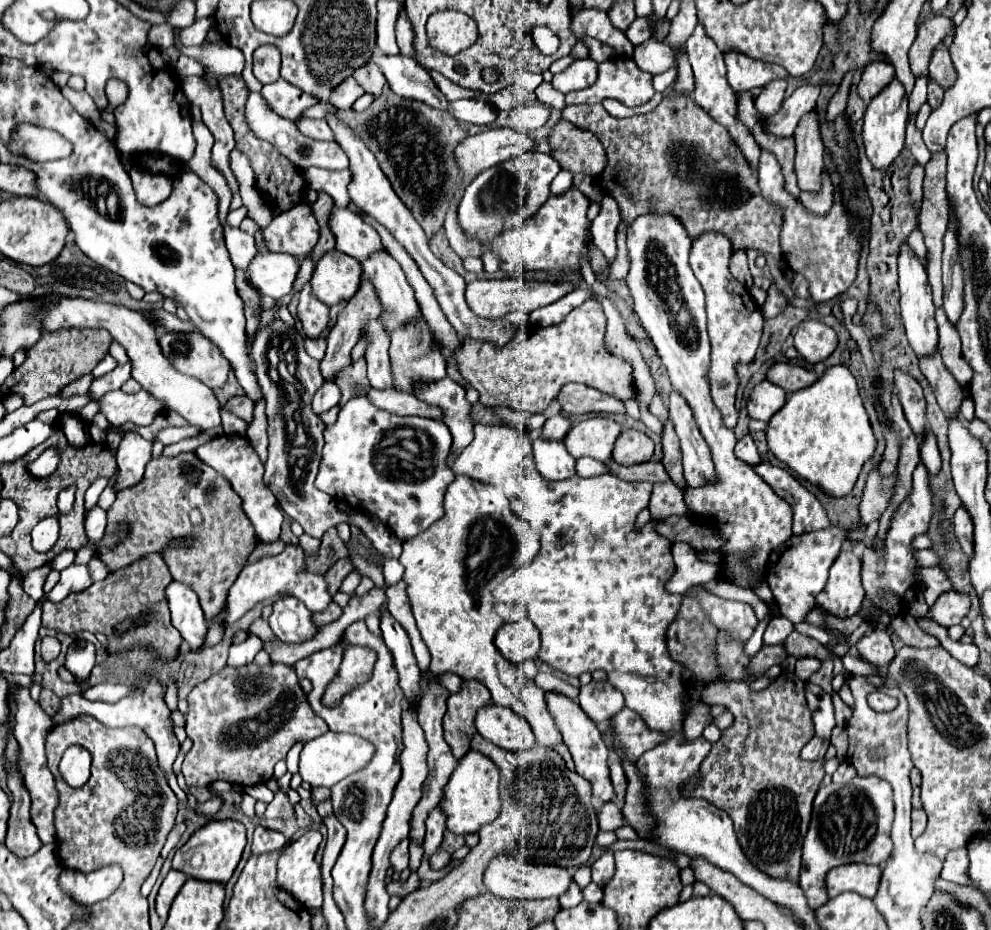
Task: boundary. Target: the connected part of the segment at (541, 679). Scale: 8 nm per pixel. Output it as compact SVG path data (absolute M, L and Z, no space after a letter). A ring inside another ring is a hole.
M538 672L534 681L536 685L542 688L545 692L558 692L568 696L573 700L578 699L580 692L579 688L571 686L566 681L561 680L551 674Z

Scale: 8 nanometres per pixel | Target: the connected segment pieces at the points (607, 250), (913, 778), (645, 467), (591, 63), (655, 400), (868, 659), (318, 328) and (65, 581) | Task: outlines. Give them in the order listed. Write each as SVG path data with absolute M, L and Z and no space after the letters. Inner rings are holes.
M604 195L602 199L602 209L600 215L592 221L590 231L594 245L602 249L604 257L612 263L616 259L616 243L614 243L614 233L620 223L620 211L616 207L616 201L612 201L610 195Z
M913 768L910 773L910 783L912 784L912 807L920 809L920 771Z
M608 461L606 463L608 473L622 479L622 481L648 481L648 483L658 483L658 481L670 481L666 469L662 463L656 461L648 461L648 463L640 463L640 465L618 465L616 461Z
M578 59L566 71L554 75L552 85L562 93L570 93L576 89L586 89L596 81L598 63L594 59Z
M652 397L652 401L648 403L648 411L650 411L652 415L656 415L660 421L664 421L666 415L668 415L668 409L662 405L662 399L660 399L660 397Z
M876 629L876 631L870 631L868 635L864 635L858 645L858 655L864 663L870 663L874 667L884 667L888 665L896 651L894 651L894 645L892 645L892 639L890 635L884 631L884 629Z
M306 283L300 291L300 303L298 303L298 317L302 323L302 329L308 337L320 337L326 333L330 323L330 307L320 303L316 295L310 289L310 283Z
M72 565L72 567L66 567L60 575L60 581L58 585L52 589L49 593L45 594L45 597L55 603L64 600L72 593L78 593L82 589L86 589L86 575L88 575L88 585L92 583L90 581L90 573L84 565Z

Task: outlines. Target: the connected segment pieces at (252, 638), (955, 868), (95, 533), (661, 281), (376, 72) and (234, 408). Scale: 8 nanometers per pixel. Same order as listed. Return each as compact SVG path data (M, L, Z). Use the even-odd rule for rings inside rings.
M248 633L248 639L240 645L232 645L230 647L230 655L228 655L228 665L230 667L242 667L254 661L254 655L262 649L262 641L260 637L256 637L254 633Z
M958 847L958 849L952 849L944 863L942 863L942 871L940 871L940 877L946 879L946 881L952 881L952 883L958 883L958 885L968 885L968 887L974 887L970 877L968 877L968 849L966 847Z
M94 507L90 511L90 515L88 515L88 519L86 519L86 525L84 525L86 535L88 535L88 539L92 543L98 543L102 539L102 535L104 535L104 523L106 523L106 511L100 509L100 507Z
M648 213L640 215L628 227L626 243L632 261L626 283L634 297L634 311L650 333L654 347L668 369L672 387L684 395L694 411L720 477L720 483L716 485L706 485L702 489L686 487L684 501L694 517L700 521L708 519L716 525L726 541L720 553L726 555L728 551L740 553L754 549L756 557L750 559L750 567L758 571L766 565L770 551L792 537L792 509L772 491L772 487L768 487L768 483L764 483L764 479L760 479L760 475L756 475L752 467L736 459L734 431L724 425L722 415L710 397L710 341L706 333L704 291L688 265L692 241L674 215Z
M368 63L368 67L360 67L360 71L356 71L354 79L374 99L378 99L382 95L382 87L386 85L386 79L384 79L382 71L374 63Z
M240 395L240 397L234 397L228 401L226 409L230 409L232 413L236 413L238 417L242 417L248 425L252 423L252 413L254 413L254 403L246 397L246 395Z

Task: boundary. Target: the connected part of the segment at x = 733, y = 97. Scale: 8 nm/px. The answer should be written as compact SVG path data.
M702 23L696 25L694 33L690 35L690 39L686 41L686 49L688 49L688 57L690 57L690 65L694 71L694 101L712 117L716 119L720 125L724 125L732 139L738 143L738 147L742 149L744 157L748 159L750 167L758 167L758 157L760 157L760 147L754 141L754 137L750 135L748 127L738 119L738 93L728 85L726 81L726 67L724 67L724 55L720 55L720 51L716 51L716 43L712 43L712 39L708 39Z

